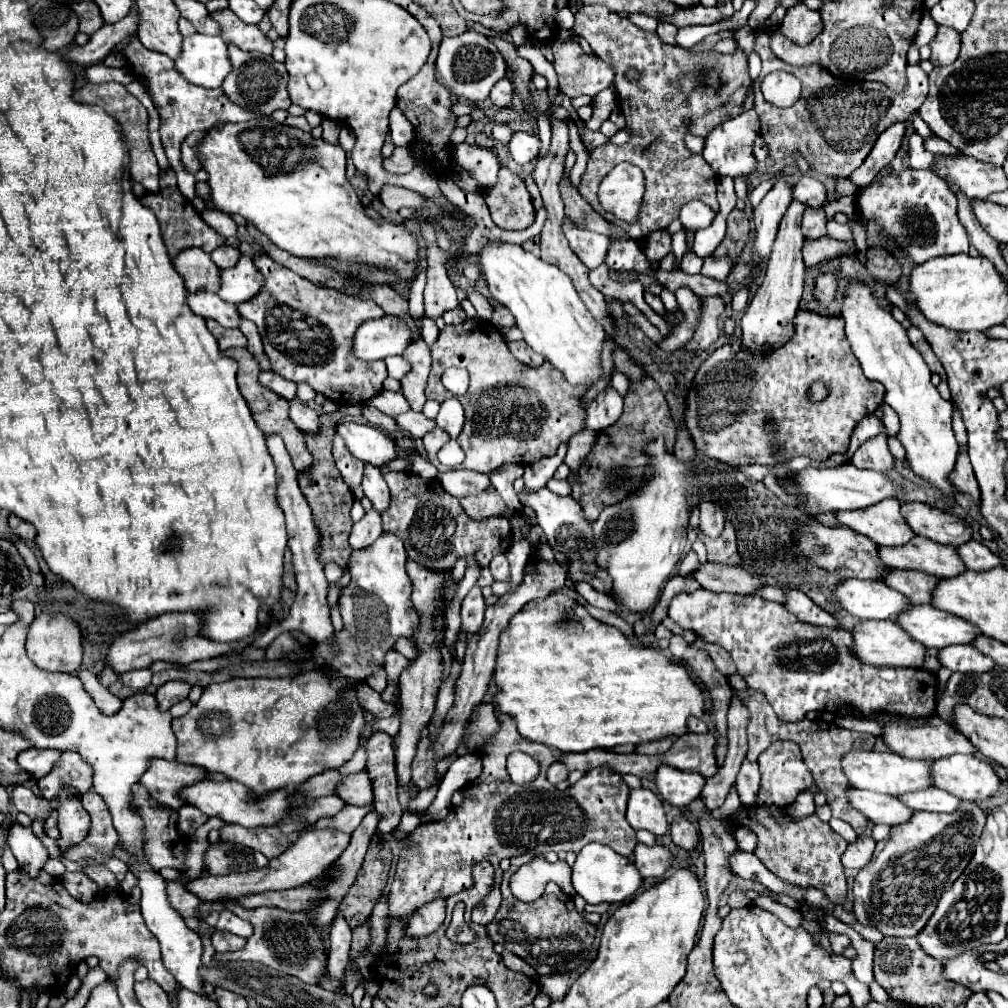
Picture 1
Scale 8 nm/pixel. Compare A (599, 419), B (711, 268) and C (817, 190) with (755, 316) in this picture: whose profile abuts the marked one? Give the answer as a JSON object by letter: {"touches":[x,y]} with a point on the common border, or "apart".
{"A":"apart","B":"apart","C":{"touches":[800,202]}}

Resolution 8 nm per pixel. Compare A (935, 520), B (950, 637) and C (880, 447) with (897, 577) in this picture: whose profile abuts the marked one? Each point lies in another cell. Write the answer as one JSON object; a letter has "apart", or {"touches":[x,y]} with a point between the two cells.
{"A":"apart","B":{"touches":[920,603]},"C":"apart"}

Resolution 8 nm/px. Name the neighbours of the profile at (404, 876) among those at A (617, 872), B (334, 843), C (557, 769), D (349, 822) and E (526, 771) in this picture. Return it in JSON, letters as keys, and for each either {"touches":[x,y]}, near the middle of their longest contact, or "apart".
{"A":{"touches":[603,845]},"B":"apart","C":{"touches":[547,779]},"D":"apart","E":{"touches":[531,757]}}

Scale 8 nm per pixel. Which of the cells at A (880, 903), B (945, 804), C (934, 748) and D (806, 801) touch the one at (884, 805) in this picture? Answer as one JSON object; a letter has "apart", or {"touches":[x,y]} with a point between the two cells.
{"A":{"touches":[905,822]},"B":{"touches":[904,804]},"C":"apart","D":"apart"}

